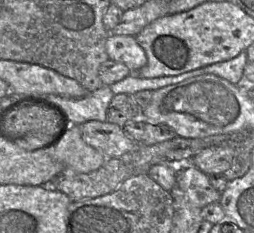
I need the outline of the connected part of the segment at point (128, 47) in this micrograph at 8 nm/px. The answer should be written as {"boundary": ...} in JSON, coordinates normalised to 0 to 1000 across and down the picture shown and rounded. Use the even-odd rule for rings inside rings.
{"boundary":[[[433,146],[417,219],[433,253],[492,275],[516,305],[579,275],[575,227],[531,155]]]}

